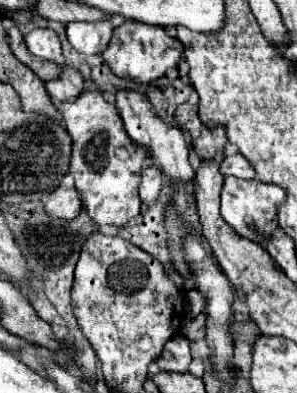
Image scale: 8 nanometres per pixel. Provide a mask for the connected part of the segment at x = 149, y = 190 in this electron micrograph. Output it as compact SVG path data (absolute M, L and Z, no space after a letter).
M145 167L141 171L141 185L139 185L139 195L143 203L149 203L157 199L161 189L161 175L157 175L157 167Z

